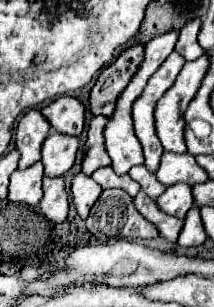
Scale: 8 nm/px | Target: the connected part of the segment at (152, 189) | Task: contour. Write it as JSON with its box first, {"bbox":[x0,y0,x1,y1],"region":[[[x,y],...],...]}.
{"bbox":[128,165,166,199],"region":[[[144,165],[132,167],[128,175],[130,175],[130,177],[142,187],[142,191],[144,191],[148,197],[152,197],[152,199],[160,197],[160,195],[166,191],[166,187],[156,179],[156,173],[150,173]]]}

